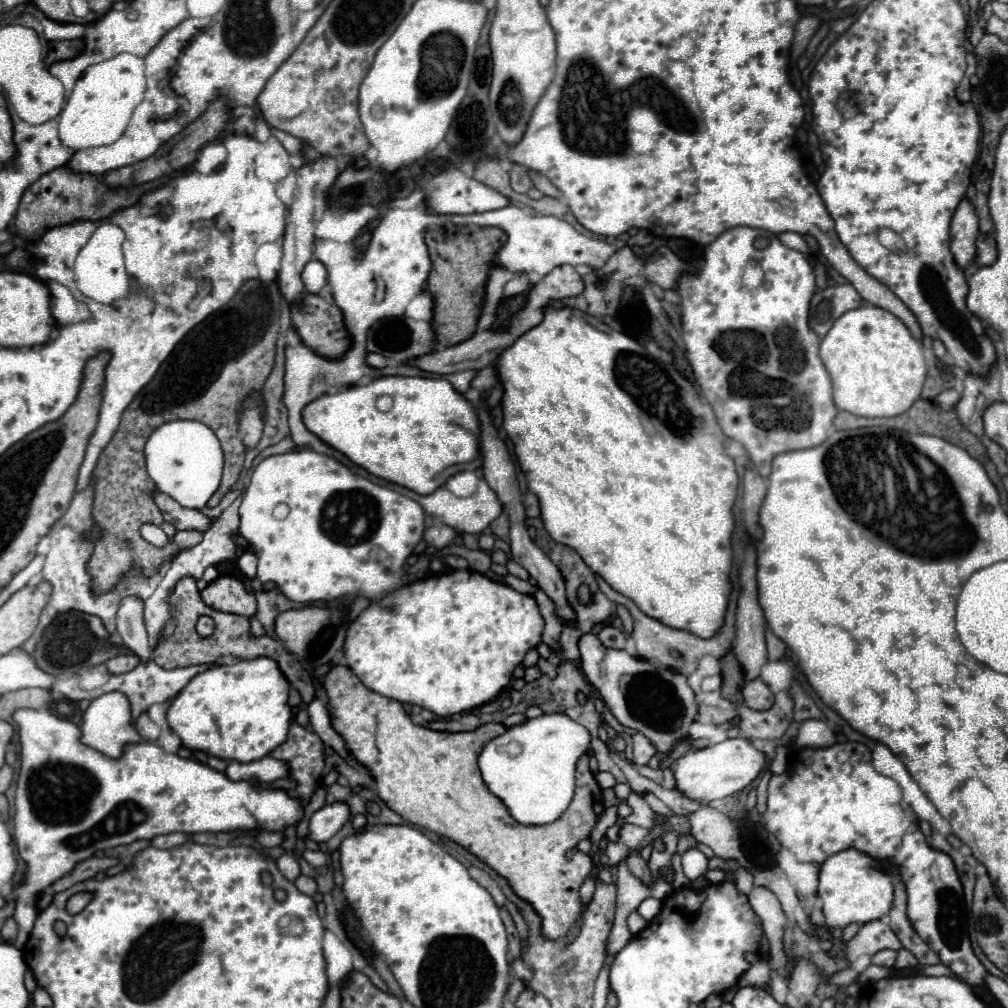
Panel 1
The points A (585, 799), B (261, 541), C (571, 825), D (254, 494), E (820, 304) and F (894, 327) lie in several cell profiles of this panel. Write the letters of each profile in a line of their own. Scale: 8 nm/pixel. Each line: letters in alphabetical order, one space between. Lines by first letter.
A C
B D
E
F

